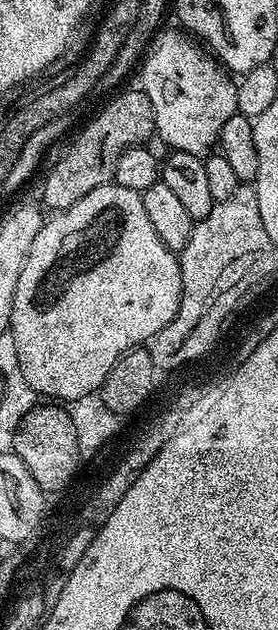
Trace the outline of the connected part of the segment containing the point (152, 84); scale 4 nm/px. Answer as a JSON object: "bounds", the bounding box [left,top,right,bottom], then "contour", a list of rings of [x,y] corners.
{"bounds":[141,30,237,157],"contour":[[[178,30],[159,31],[154,36],[153,46],[141,63],[141,89],[149,97],[149,105],[153,105],[158,138],[170,150],[203,157],[218,144],[225,121],[237,113],[236,80],[206,46],[196,42],[186,30]]]}

